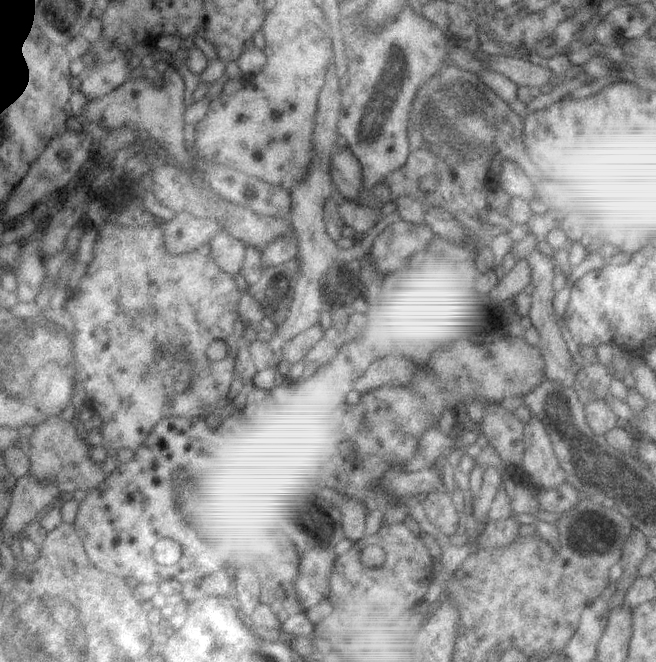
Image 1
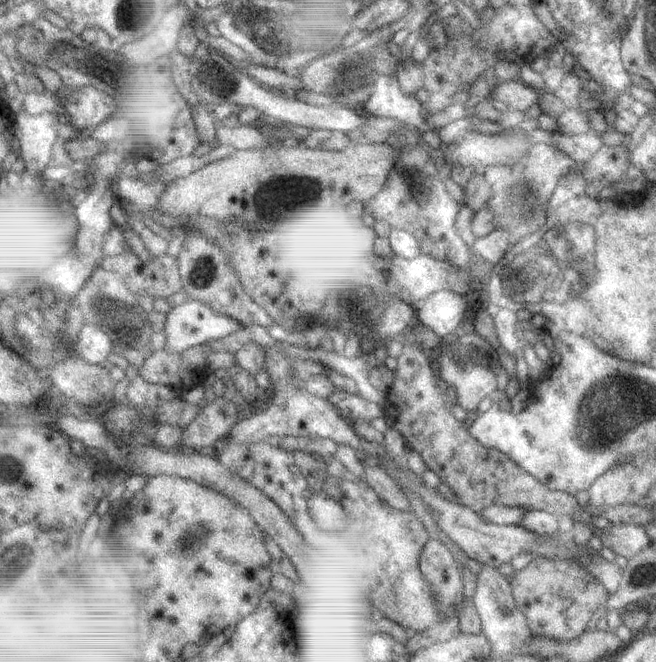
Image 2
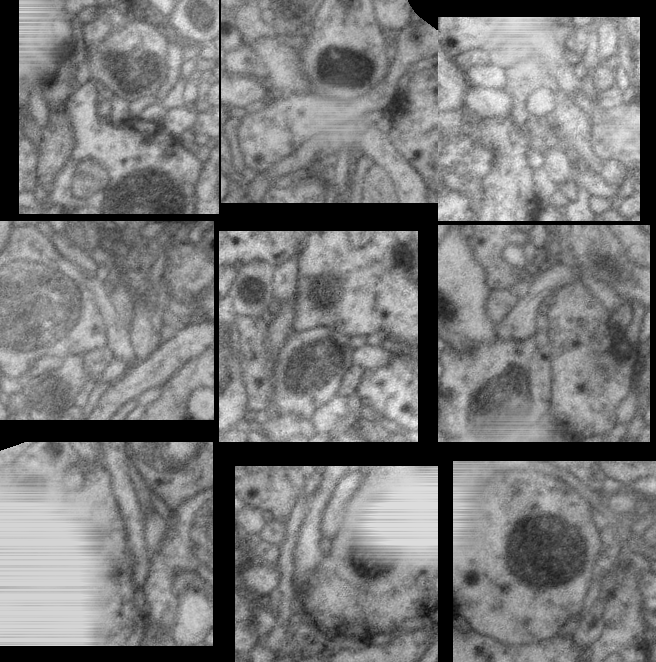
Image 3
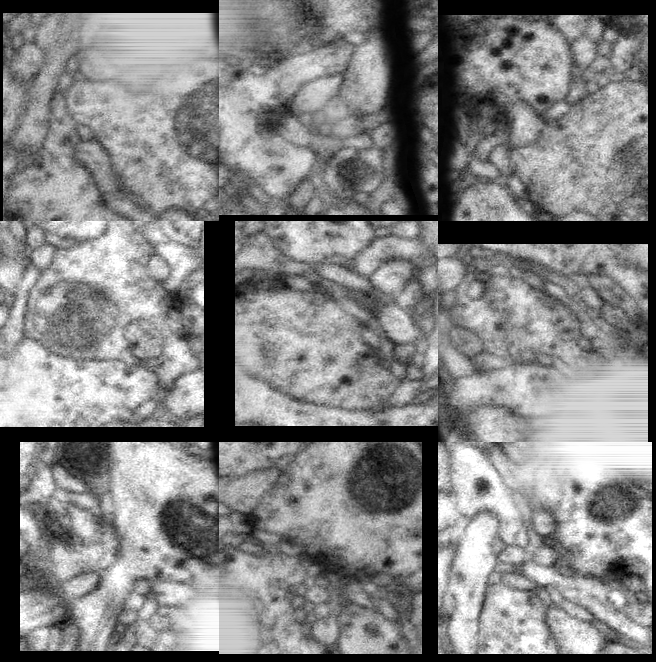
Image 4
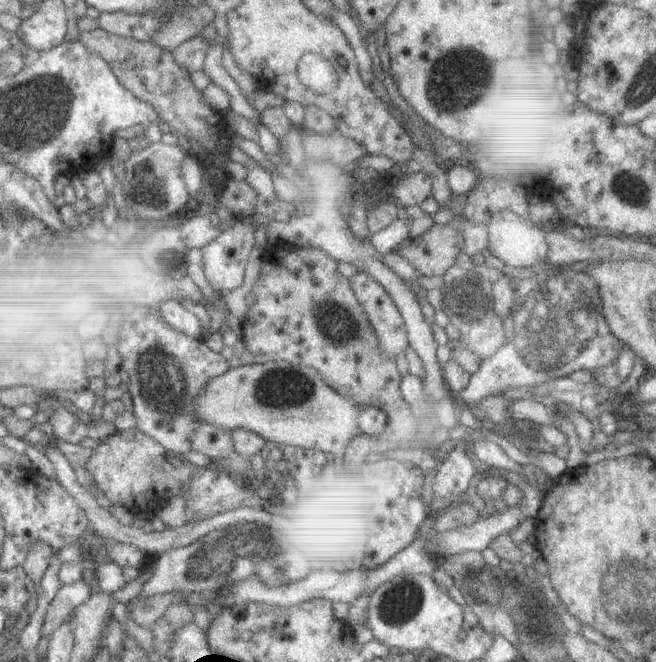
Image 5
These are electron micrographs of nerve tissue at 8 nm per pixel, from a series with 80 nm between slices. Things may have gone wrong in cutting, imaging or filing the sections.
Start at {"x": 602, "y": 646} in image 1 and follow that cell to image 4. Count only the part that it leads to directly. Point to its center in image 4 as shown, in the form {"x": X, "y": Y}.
{"x": 384, "y": 248}

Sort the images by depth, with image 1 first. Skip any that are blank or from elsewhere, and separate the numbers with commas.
1, 4, 3, 5, 2

